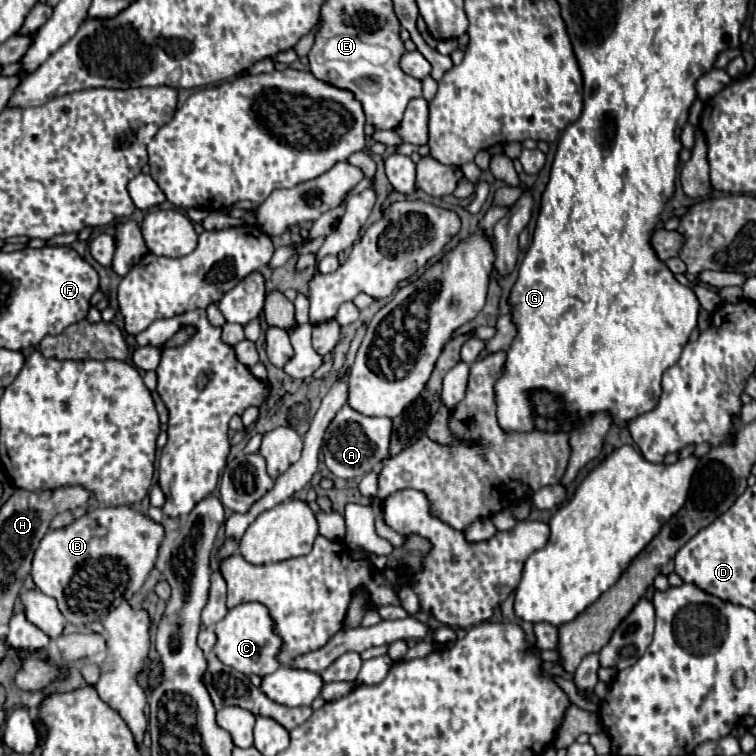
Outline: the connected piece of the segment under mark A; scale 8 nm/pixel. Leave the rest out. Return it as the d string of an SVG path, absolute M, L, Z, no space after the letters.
M344 405L336 417L332 419L330 427L324 435L324 461L326 467L342 479L362 477L376 467L390 455L390 435L392 435L392 419L388 417L366 417L354 411L350 405Z

